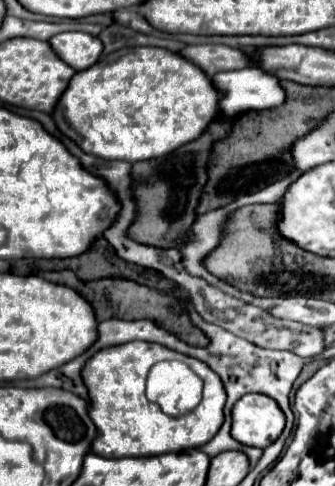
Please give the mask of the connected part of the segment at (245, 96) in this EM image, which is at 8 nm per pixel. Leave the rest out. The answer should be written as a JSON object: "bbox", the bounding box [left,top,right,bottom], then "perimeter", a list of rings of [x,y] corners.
{"bbox":[213,67,285,117],"perimeter":[[[257,67],[221,71],[213,77],[213,83],[219,91],[225,91],[221,99],[221,113],[229,117],[243,111],[273,109],[285,103],[285,89],[279,79]]]}

